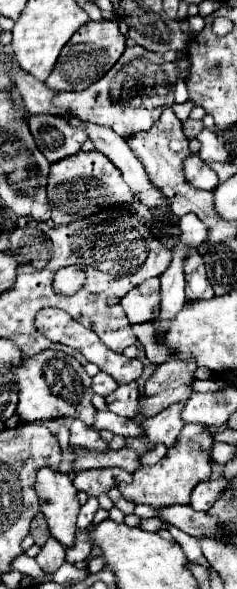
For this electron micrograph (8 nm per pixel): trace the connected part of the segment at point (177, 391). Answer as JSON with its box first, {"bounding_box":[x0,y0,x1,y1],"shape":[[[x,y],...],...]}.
{"bounding_box":[139,351,195,417],"shape":[[[171,351],[169,359],[161,363],[145,383],[145,393],[139,401],[141,415],[153,417],[169,405],[185,401],[191,393],[191,383],[195,381],[195,369],[195,357],[181,359]]]}

